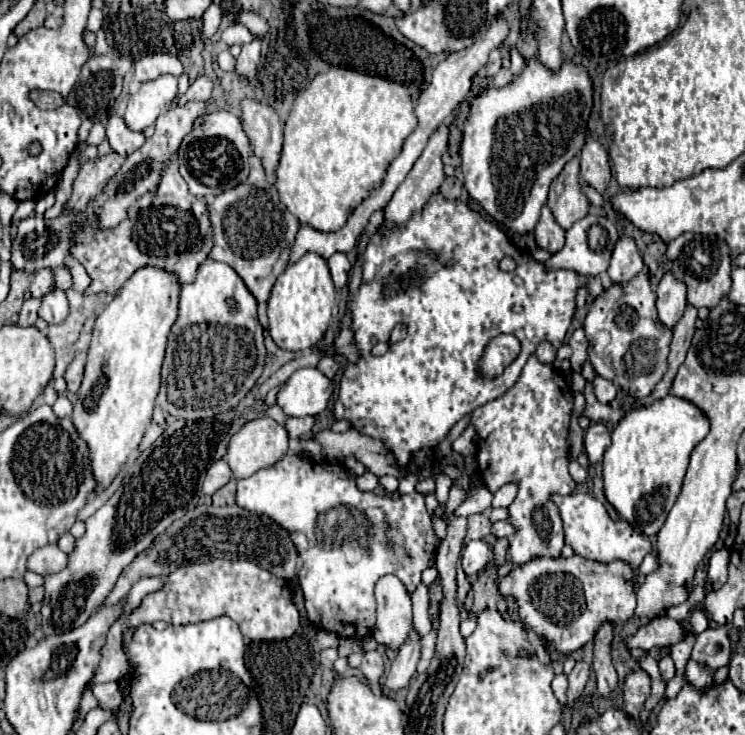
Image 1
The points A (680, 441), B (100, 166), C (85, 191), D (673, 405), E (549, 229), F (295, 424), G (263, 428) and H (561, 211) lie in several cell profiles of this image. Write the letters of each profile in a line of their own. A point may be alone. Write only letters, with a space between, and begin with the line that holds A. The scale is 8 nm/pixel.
A D
B C
E
F
G
H

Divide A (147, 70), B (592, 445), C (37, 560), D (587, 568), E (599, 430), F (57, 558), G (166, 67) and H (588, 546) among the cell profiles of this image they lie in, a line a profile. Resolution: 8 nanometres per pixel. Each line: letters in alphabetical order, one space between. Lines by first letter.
A G
B E
C F
D
H

